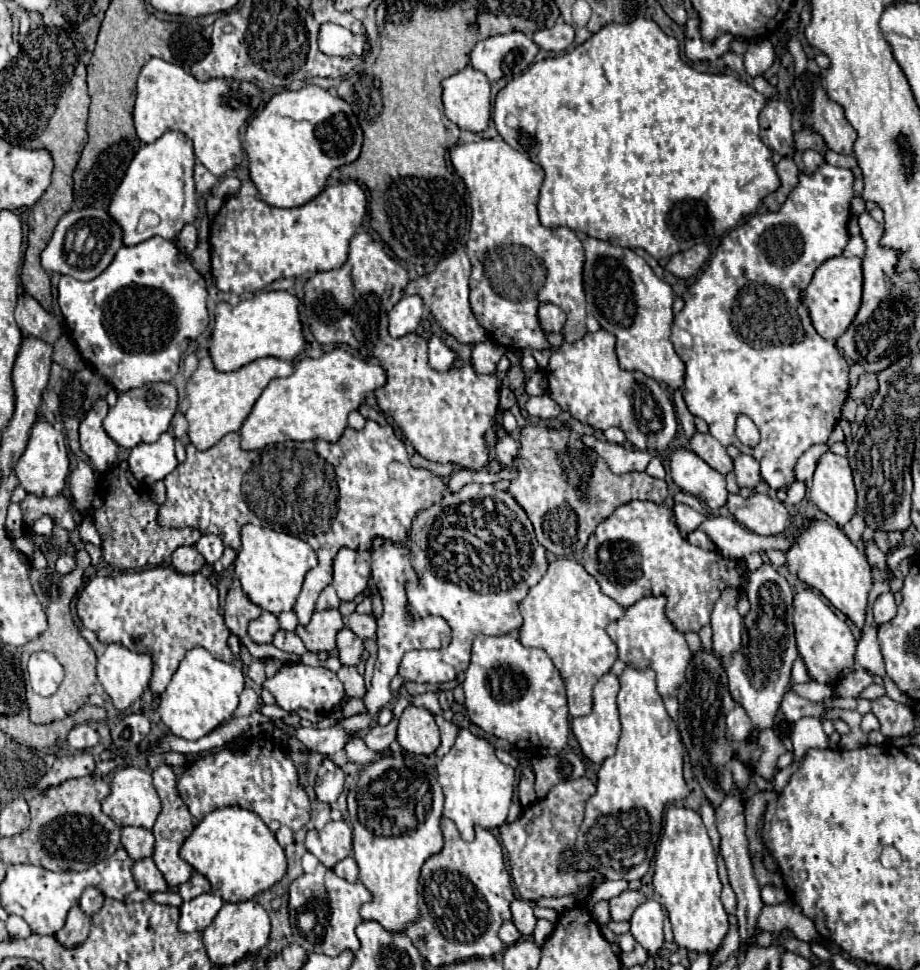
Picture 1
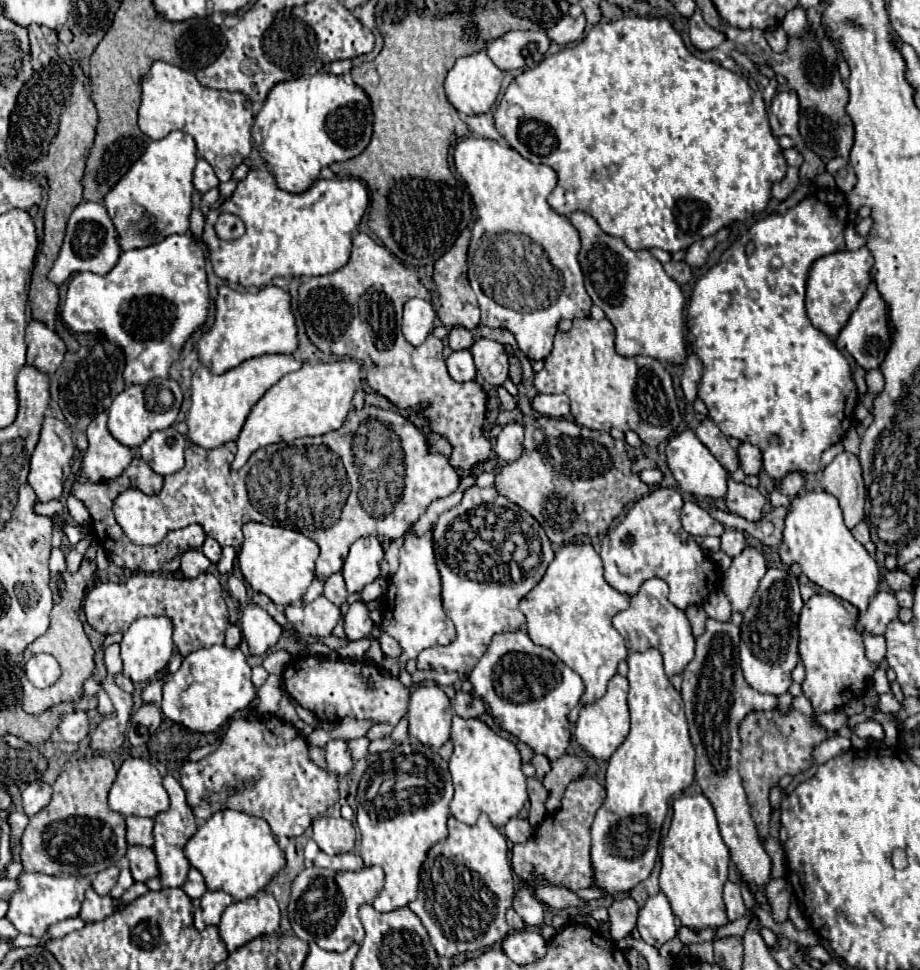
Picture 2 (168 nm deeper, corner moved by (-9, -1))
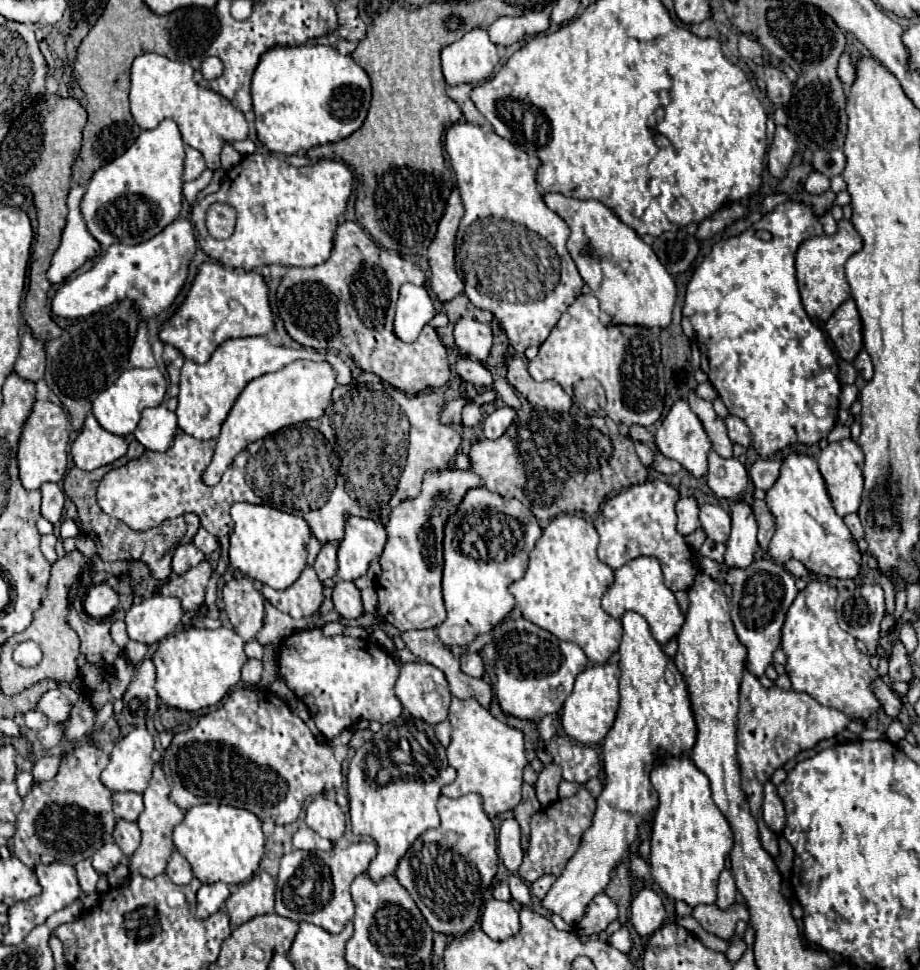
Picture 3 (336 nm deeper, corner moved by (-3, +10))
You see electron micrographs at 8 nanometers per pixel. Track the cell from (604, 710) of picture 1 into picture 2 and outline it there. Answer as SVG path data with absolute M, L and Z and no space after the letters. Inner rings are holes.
M617 673L609 681L609 687L607 687L607 693L603 695L603 699L597 699L591 707L583 707L581 713L579 713L579 719L575 723L575 739L595 759L605 759L607 761L629 735L627 691L629 691L629 681Z

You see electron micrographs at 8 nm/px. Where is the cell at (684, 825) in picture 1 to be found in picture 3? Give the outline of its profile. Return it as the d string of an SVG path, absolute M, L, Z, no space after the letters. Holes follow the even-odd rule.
M657 750L655 766L651 770L651 784L659 792L659 806L653 818L651 832L651 874L653 880L661 886L665 894L673 900L685 900L689 906L697 904L715 904L717 898L717 876L725 866L725 858L733 848L733 832L727 818L715 806L711 798L709 778L695 768L687 754L671 756L665 750Z

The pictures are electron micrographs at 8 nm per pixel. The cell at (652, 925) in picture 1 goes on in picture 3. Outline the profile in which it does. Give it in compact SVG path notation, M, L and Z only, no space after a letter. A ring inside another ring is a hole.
M643 886L631 902L631 924L639 936L651 936L661 924L665 924L667 912L659 892L649 886Z

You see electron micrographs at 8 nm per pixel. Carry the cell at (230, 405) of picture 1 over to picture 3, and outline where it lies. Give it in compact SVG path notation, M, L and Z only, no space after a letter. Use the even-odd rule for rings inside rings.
M249 336L249 338L229 338L225 340L209 358L205 364L195 364L191 360L185 360L181 368L181 380L179 380L179 404L177 404L177 420L179 428L197 440L211 440L219 436L221 424L227 418L231 406L235 404L241 390L251 382L253 378L259 378L267 372L277 372L289 362L305 358L315 362L329 362L337 374L339 384L351 384L351 370L337 358L333 352L317 352L311 348L291 350L283 346L273 346L265 336Z

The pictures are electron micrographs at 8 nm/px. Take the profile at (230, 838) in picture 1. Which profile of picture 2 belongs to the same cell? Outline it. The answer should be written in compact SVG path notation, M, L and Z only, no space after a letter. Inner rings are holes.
M219 811L207 819L187 841L185 857L201 871L209 891L225 891L235 901L245 901L263 891L265 885L285 867L285 853L277 845L271 827L253 815L241 811Z

